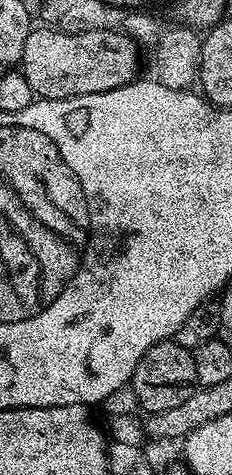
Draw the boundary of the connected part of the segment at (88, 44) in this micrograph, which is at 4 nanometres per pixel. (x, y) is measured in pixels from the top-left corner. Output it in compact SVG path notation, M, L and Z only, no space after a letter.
M48 27L32 28L29 39L25 39L25 51L21 62L21 71L29 79L36 98L44 101L60 101L81 95L93 95L113 91L122 85L136 80L139 69L140 46L133 38L117 29L92 27L80 33L63 33L61 30Z

